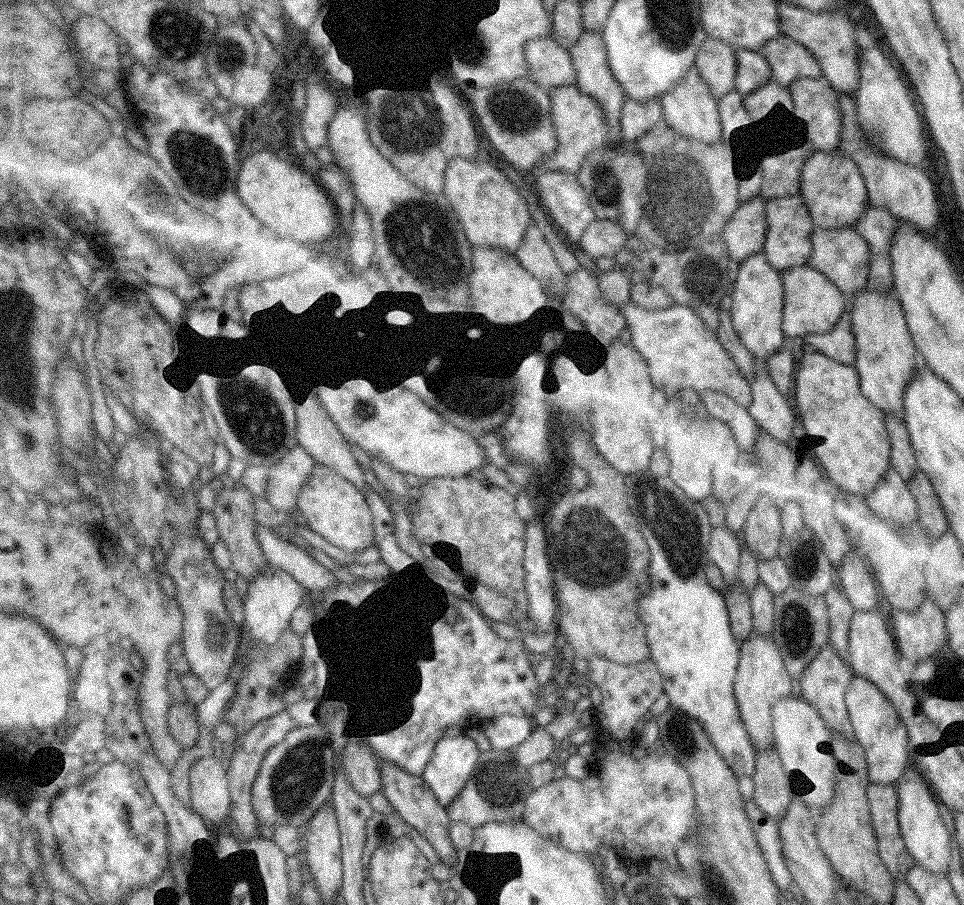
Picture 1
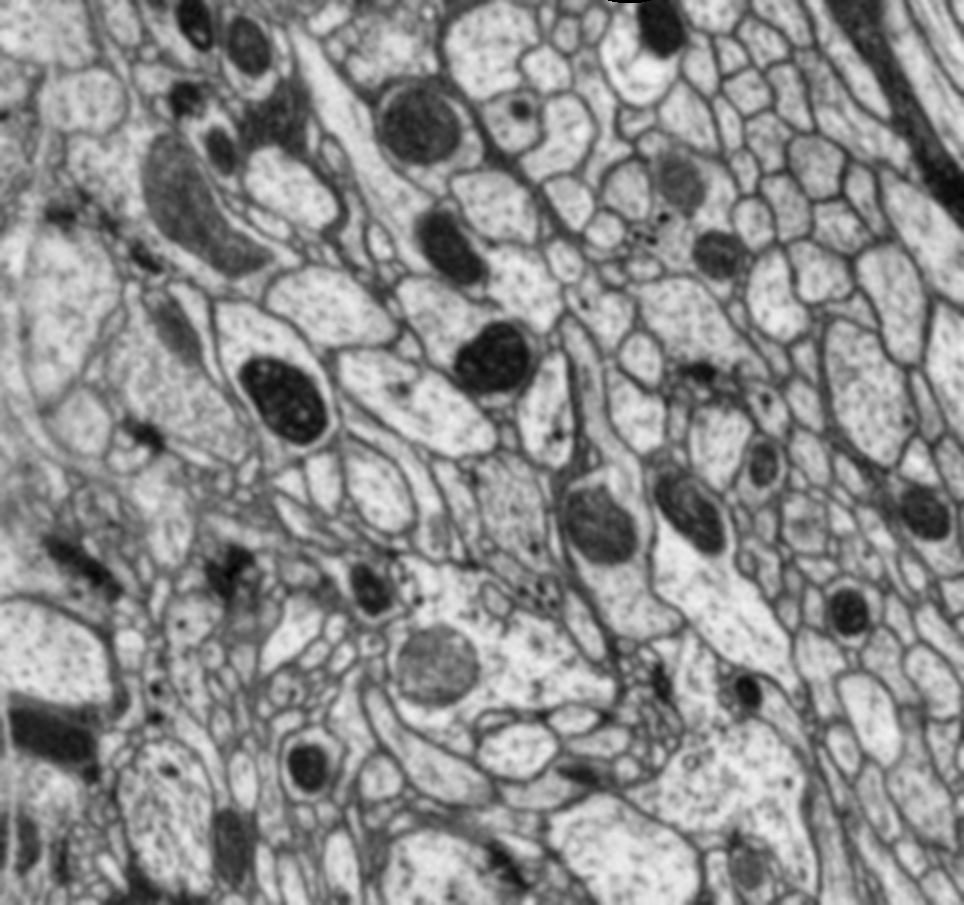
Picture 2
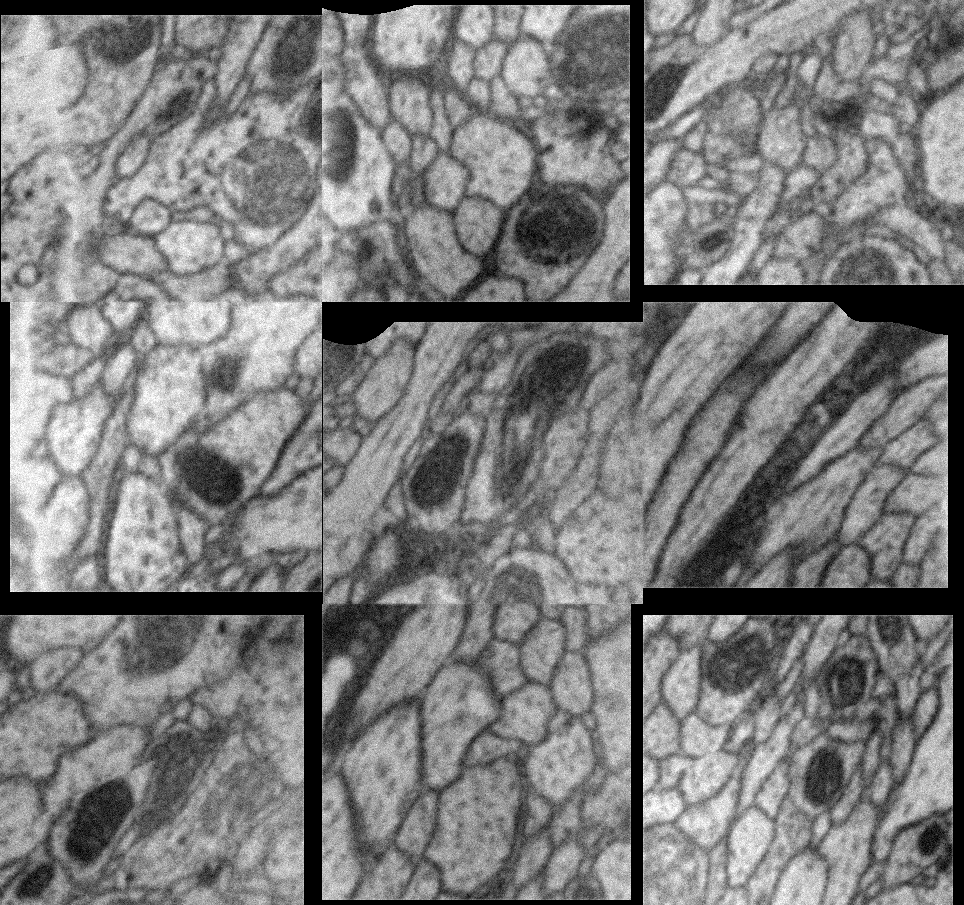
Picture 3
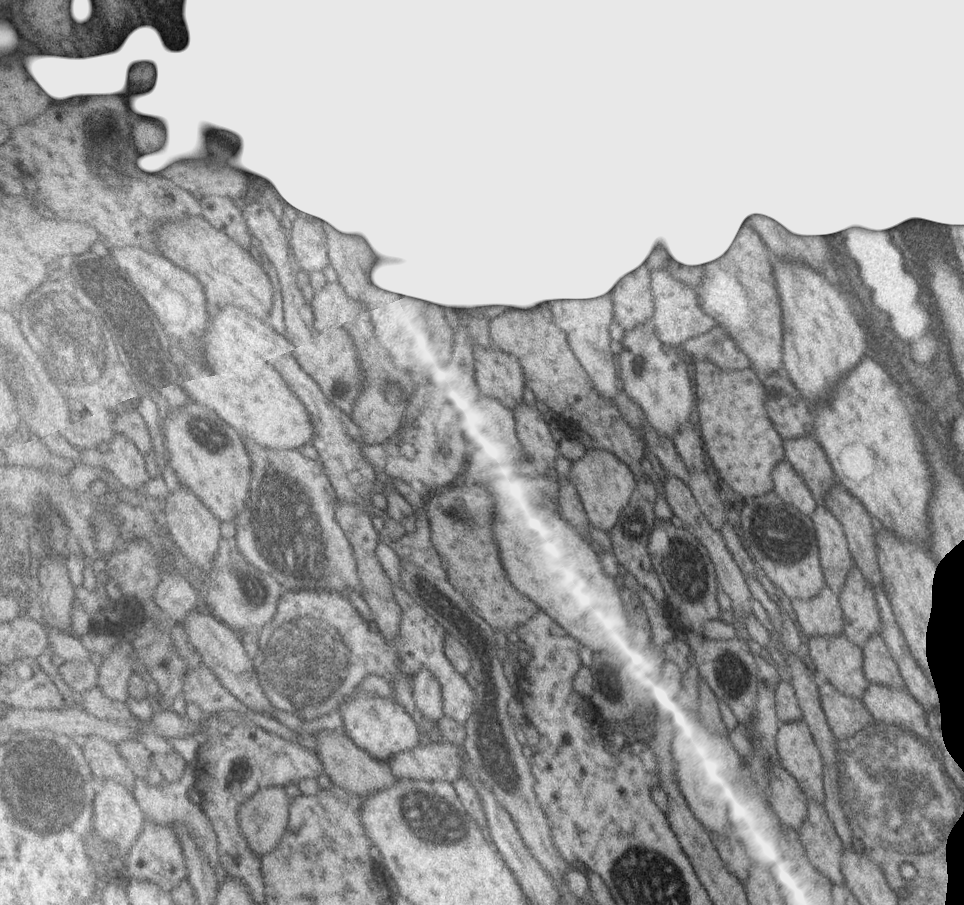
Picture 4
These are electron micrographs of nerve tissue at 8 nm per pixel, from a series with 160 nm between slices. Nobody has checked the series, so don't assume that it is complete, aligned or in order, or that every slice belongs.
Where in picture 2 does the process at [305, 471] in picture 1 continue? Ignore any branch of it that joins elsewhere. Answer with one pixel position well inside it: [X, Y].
[322, 469]

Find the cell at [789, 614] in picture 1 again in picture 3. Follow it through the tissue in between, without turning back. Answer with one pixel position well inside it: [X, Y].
[819, 775]

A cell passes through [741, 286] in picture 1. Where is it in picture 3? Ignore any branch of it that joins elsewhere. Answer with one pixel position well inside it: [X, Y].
[556, 767]

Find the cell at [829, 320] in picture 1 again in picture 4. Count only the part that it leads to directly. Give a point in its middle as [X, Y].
[675, 314]

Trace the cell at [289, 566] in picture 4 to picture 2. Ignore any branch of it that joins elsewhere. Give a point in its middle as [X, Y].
[429, 537]

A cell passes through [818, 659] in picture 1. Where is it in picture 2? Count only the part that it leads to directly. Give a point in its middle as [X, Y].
[883, 657]

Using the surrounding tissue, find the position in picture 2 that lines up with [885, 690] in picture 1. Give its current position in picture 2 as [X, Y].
[940, 644]

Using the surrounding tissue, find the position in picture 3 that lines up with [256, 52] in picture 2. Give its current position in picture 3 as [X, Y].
[421, 479]

